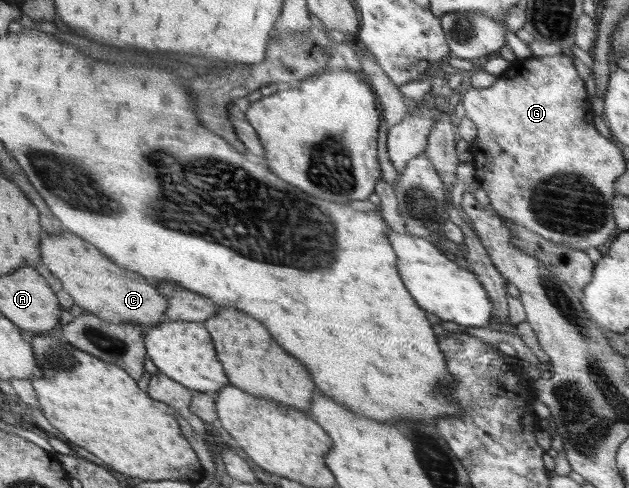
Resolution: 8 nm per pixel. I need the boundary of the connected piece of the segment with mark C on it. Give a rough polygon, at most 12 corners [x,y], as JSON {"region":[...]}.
{"region":[[76,233],[42,263],[85,311],[147,328],[166,319],[156,283]]}

